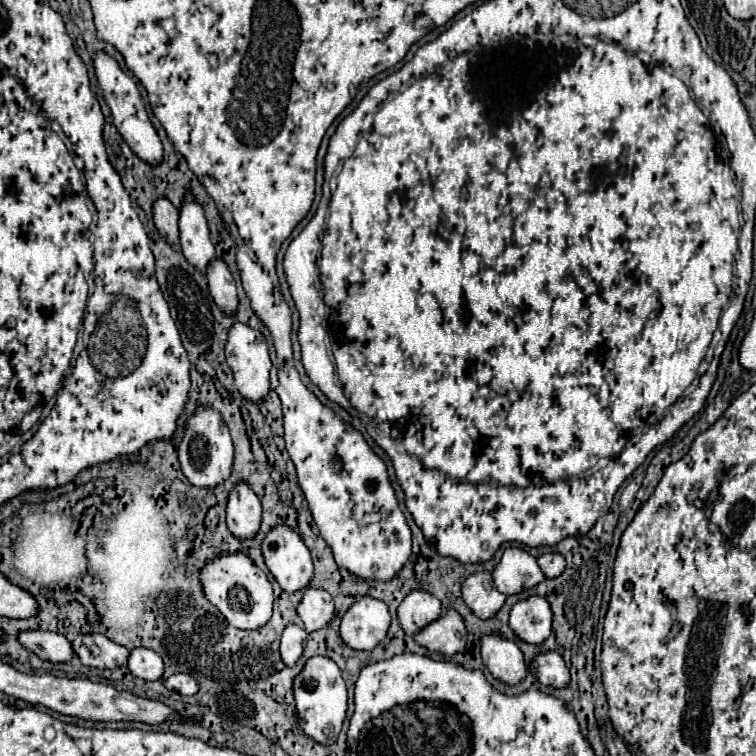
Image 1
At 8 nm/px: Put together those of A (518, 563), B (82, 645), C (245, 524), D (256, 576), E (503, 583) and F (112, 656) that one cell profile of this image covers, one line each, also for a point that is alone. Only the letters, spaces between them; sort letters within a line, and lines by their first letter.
A E
B F
C
D

